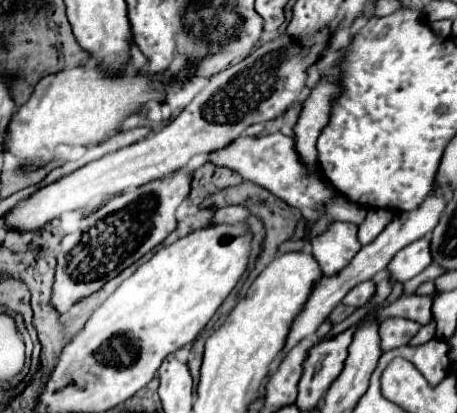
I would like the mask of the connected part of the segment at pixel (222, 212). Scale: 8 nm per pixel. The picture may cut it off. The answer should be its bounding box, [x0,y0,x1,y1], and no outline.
[211,204,251,222]

